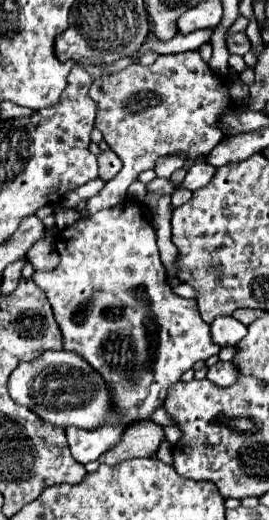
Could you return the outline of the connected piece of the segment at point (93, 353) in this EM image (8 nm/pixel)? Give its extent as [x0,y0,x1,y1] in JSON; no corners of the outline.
[33,199,221,465]

